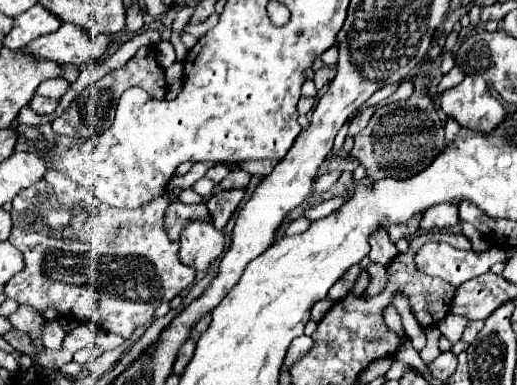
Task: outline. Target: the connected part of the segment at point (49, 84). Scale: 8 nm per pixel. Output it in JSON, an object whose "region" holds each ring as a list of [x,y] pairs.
{"region":[[[56,77],[56,79],[46,79],[40,87],[38,87],[38,95],[44,95],[44,97],[54,97],[54,99],[60,99],[66,91],[70,89],[70,83],[64,79],[64,77]]]}

